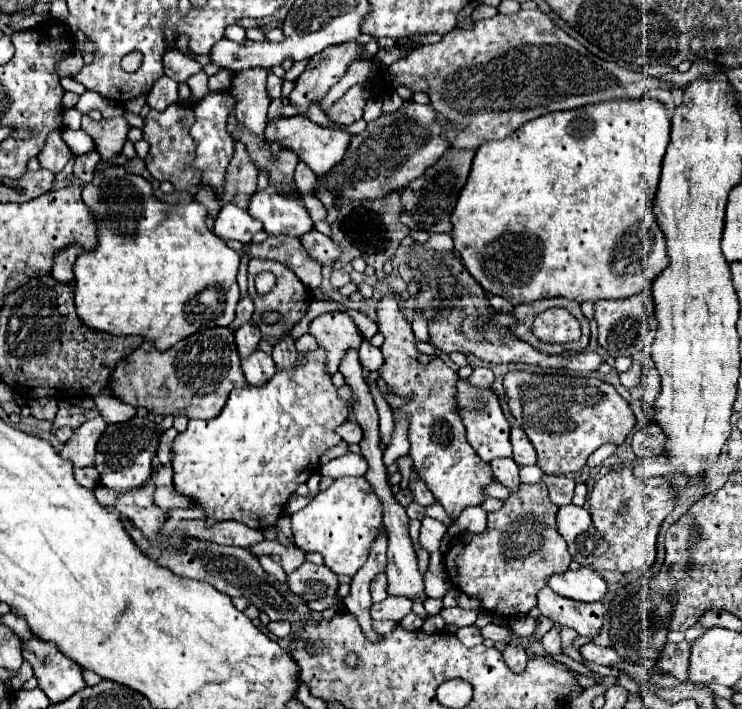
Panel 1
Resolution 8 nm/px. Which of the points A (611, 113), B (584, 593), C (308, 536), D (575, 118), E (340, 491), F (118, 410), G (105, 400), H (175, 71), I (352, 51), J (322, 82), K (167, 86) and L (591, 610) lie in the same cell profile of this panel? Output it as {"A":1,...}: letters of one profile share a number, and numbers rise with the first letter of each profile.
{"A":1,"B":2,"C":3,"D":1,"E":3,"F":4,"G":4,"H":5,"I":6,"J":6,"K":7,"L":8}

